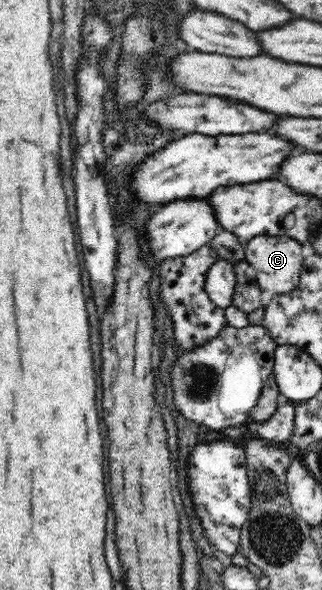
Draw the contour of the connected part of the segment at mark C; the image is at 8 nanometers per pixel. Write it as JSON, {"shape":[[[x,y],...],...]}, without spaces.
{"shape":[[[254,236],[245,243],[245,261],[256,271],[258,285],[262,291],[287,294],[298,287],[303,266],[302,244],[288,236]]]}

